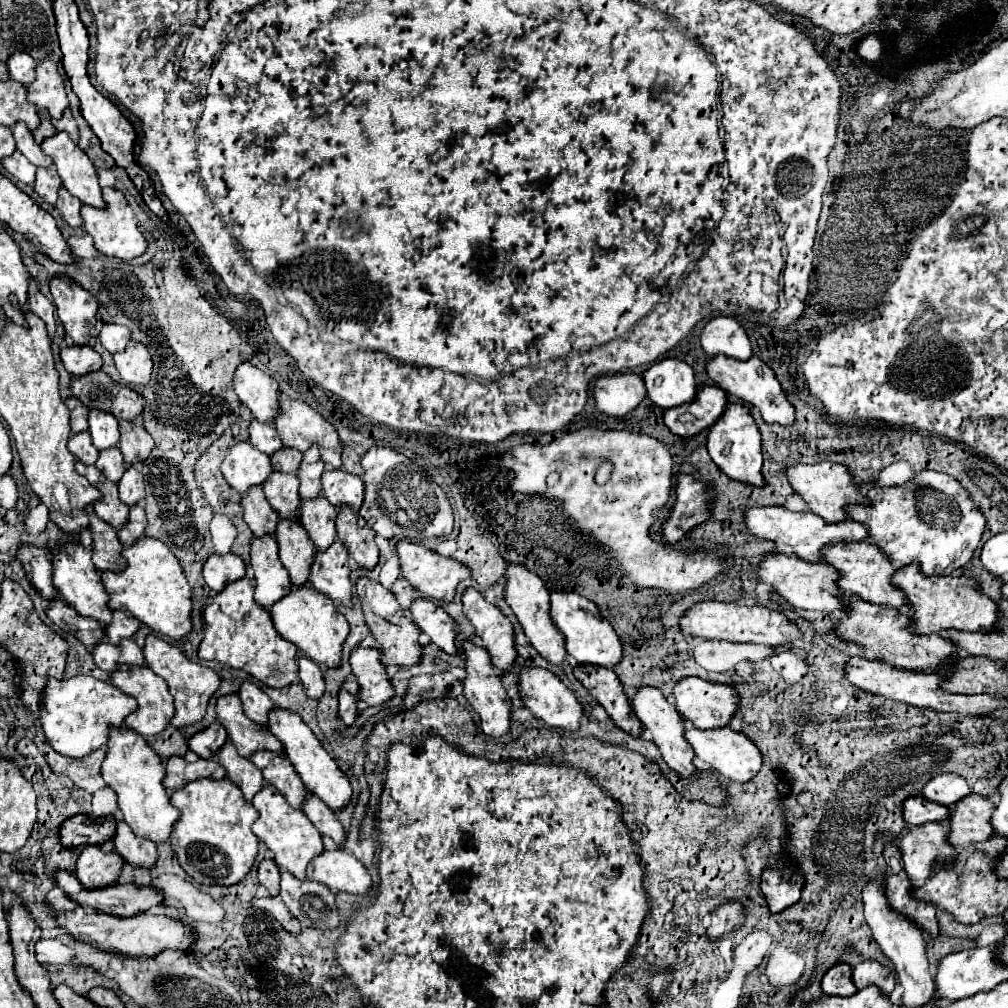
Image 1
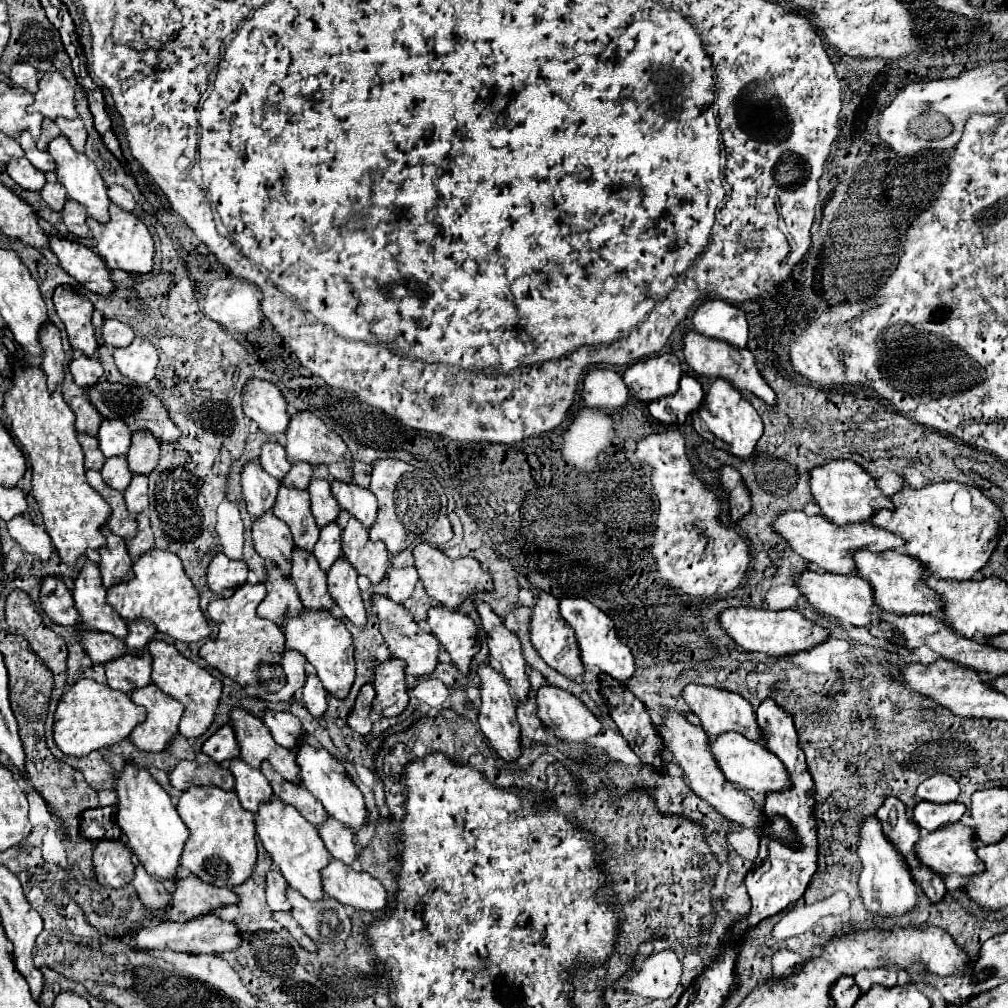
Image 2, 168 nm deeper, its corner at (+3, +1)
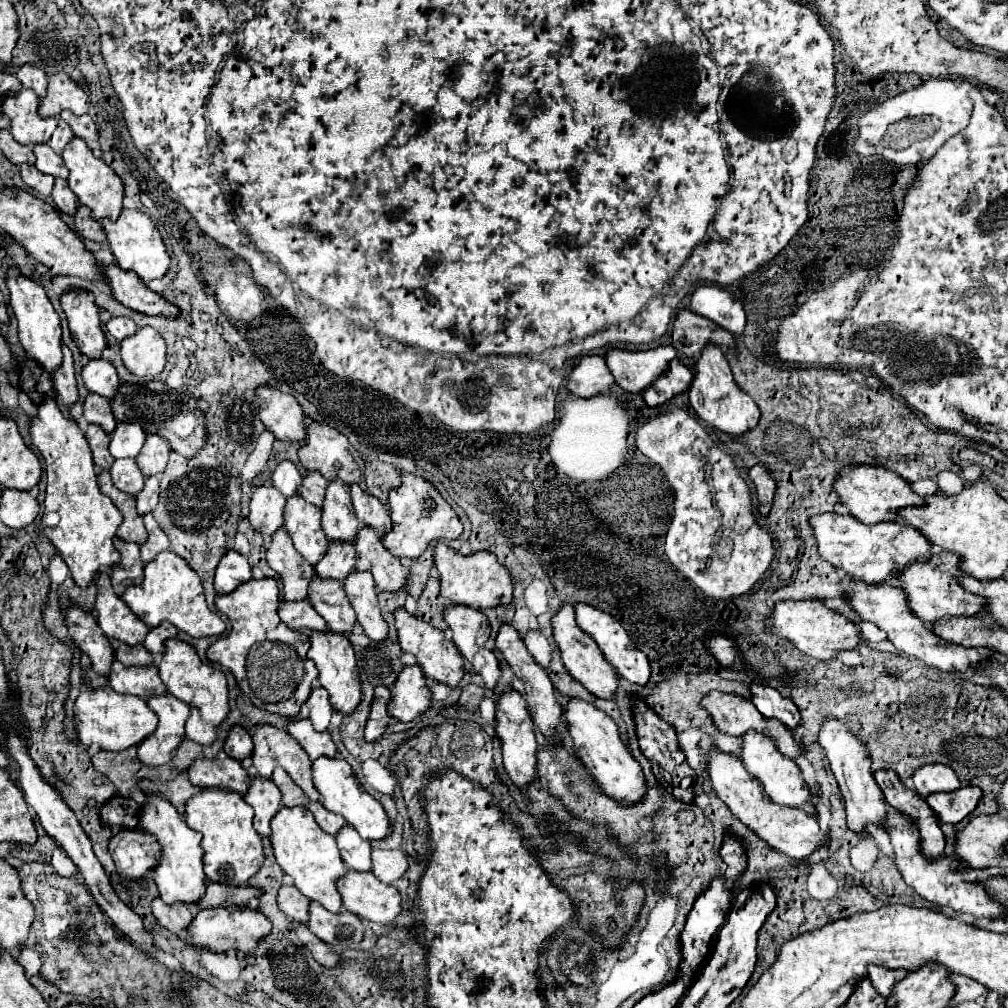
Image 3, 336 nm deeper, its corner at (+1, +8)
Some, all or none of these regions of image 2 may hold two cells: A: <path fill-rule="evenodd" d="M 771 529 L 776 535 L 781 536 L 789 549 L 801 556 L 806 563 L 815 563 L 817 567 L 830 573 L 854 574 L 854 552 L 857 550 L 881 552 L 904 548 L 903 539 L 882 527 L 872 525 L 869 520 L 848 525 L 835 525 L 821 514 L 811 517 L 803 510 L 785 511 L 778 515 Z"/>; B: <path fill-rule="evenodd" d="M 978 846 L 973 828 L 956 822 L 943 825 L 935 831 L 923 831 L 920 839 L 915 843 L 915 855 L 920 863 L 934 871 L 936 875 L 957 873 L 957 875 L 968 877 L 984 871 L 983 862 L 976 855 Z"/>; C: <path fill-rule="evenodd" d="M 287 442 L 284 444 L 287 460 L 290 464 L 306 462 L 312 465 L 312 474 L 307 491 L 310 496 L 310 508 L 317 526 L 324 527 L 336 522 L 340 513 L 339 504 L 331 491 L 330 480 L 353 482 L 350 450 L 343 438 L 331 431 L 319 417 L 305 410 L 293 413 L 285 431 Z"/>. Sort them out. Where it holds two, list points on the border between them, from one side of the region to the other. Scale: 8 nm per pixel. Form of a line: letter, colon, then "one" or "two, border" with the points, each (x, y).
A: one
B: one
C: two, border (312, 466), (320, 463), (325, 464), (331, 478)

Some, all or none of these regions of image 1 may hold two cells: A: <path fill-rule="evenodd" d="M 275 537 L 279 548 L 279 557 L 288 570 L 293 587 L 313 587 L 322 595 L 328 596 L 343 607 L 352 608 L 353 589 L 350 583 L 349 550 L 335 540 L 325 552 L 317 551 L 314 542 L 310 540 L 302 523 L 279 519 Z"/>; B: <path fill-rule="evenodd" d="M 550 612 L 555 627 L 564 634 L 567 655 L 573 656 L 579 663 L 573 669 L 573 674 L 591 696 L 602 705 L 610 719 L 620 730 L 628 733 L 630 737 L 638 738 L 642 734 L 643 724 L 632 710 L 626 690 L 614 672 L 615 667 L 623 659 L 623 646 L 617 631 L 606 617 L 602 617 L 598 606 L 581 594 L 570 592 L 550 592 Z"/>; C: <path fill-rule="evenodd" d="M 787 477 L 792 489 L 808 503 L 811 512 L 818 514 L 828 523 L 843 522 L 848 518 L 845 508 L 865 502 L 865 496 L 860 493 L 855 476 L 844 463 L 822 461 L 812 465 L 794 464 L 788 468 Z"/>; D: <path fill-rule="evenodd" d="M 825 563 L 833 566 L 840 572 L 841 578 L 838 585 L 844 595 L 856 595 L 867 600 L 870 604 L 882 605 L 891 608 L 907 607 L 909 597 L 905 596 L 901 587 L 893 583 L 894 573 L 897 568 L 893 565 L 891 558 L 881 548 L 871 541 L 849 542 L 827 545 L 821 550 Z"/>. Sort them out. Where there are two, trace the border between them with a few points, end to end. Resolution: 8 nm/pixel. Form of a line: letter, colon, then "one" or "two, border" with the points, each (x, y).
A: two, border (317, 551), (309, 569), (308, 583), (310, 585)
B: two, border (579, 664), (591, 663), (613, 669)
C: one
D: one

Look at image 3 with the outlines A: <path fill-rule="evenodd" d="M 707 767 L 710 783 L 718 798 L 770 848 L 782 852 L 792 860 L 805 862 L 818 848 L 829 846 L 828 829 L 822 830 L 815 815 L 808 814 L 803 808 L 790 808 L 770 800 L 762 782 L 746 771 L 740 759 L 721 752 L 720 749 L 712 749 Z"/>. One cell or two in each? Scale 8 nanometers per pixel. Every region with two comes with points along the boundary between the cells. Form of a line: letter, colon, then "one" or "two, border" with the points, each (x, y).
A: one

